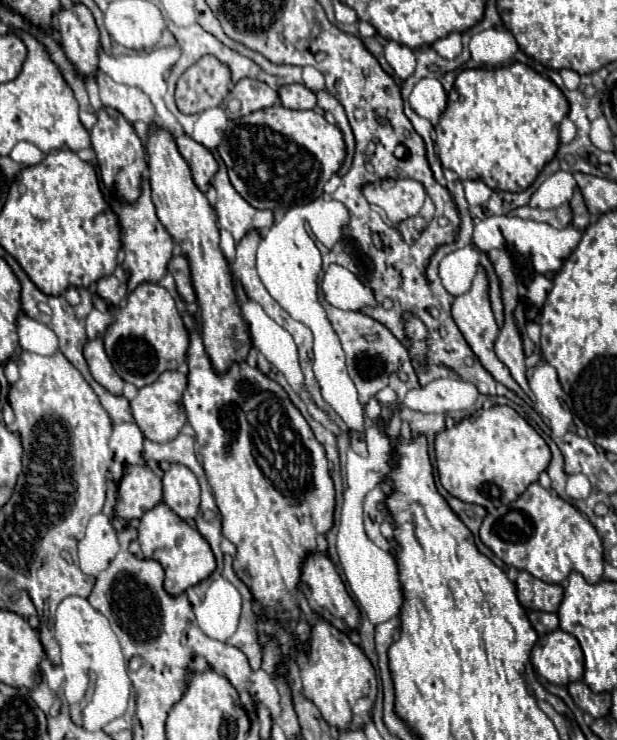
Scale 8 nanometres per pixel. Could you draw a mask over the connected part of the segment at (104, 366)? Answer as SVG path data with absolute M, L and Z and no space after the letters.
M89 340L85 344L85 360L89 364L89 370L93 374L93 378L105 386L111 394L121 396L123 394L123 386L125 382L121 380L121 376L117 376L117 372L113 370L105 350L103 350L103 342L101 340Z

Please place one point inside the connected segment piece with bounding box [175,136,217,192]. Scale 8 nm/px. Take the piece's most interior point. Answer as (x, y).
(203, 166)

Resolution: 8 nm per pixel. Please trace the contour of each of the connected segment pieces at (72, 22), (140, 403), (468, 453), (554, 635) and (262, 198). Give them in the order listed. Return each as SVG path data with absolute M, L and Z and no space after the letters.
M75 4L71 10L61 10L55 20L63 40L65 56L75 66L81 78L95 78L99 70L99 30L91 12L83 4Z
M177 370L175 372L163 372L157 382L141 388L137 398L131 400L133 418L135 418L137 426L141 428L143 436L147 440L169 442L181 432L183 424L187 422L187 414L185 414L185 408L181 404L181 396L185 392L185 386L187 386L187 376L183 372L177 372Z
M509 406L477 410L469 418L435 436L435 456L441 486L469 504L509 504L539 478L551 460L549 446L525 418Z
M555 630L535 642L531 650L531 666L549 682L567 686L583 678L583 650L575 636Z
M271 106L231 120L219 144L233 188L253 208L291 208L323 194L323 184L339 170L345 158L341 130L313 110Z

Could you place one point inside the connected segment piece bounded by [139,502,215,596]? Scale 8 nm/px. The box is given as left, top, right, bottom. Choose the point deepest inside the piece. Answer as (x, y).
(185, 556)

